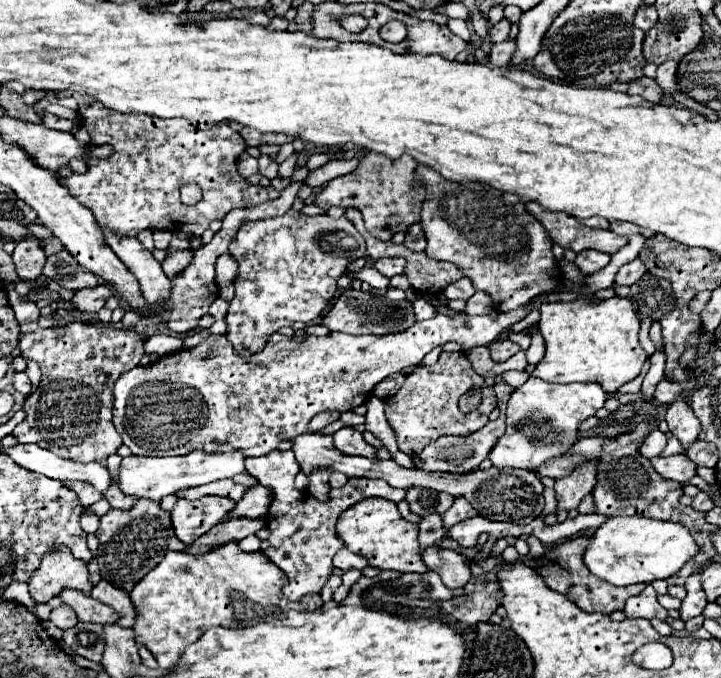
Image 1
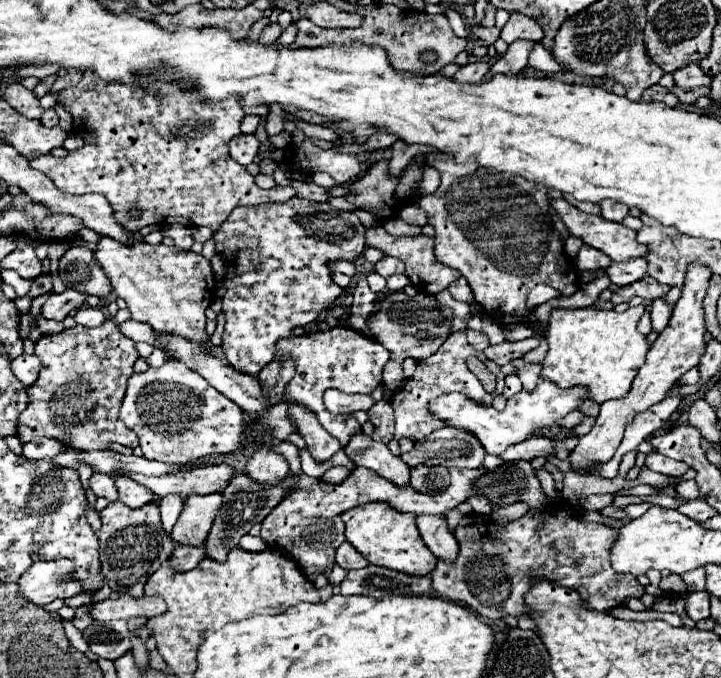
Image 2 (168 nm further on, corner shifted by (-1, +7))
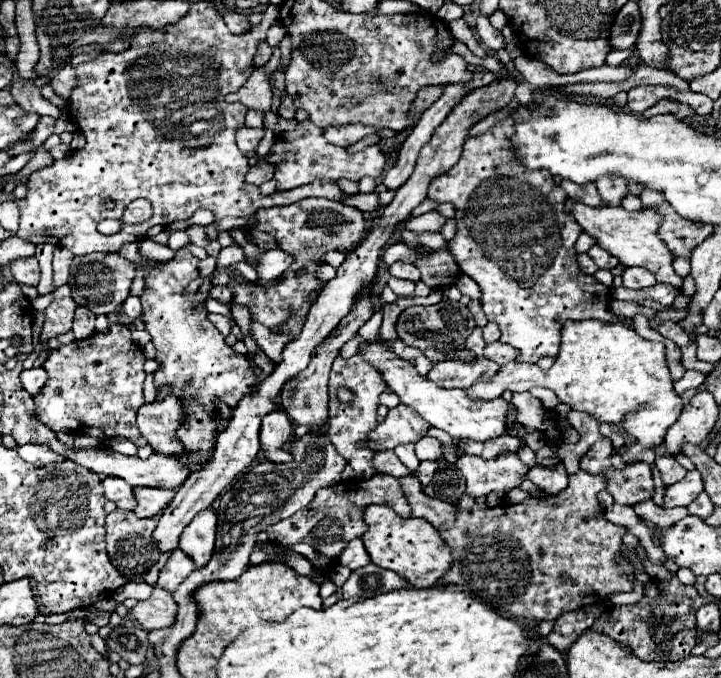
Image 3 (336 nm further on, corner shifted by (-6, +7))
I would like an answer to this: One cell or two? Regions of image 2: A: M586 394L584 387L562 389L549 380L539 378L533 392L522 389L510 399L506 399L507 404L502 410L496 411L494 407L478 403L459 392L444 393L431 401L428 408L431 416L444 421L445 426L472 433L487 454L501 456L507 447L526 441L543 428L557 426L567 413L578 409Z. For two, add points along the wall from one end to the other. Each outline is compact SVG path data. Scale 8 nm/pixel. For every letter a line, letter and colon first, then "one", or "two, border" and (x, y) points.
A: one

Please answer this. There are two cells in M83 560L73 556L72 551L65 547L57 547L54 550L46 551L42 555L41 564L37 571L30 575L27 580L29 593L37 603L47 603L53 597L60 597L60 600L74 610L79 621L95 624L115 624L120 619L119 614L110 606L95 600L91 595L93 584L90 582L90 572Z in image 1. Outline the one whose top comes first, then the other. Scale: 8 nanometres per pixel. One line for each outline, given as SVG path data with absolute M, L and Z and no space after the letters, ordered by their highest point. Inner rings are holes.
M65 547L46 551L39 568L26 581L30 596L37 603L47 603L51 598L61 595L65 588L74 588L91 595L93 584L86 565Z
M65 588L59 597L74 610L79 621L103 625L115 624L120 619L119 614L110 606L74 588Z

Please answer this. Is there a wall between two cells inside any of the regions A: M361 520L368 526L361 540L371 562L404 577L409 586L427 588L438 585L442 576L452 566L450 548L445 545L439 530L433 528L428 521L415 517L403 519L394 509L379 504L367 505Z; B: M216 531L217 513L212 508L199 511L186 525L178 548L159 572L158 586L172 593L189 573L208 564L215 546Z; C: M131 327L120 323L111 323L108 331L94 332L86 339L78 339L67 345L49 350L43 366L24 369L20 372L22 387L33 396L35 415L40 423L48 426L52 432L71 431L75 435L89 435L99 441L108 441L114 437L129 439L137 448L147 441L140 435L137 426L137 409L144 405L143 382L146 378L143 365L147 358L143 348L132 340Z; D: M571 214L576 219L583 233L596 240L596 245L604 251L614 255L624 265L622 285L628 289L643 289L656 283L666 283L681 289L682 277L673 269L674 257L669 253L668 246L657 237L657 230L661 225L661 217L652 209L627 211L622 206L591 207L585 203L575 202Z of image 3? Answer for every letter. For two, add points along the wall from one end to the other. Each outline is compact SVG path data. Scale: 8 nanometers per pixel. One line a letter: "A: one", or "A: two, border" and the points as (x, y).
A: one
B: two, border (178, 548), (189, 557), (197, 567)
C: two, border (43, 366), (47, 378), (33, 396)
D: two, border (624, 268), (627, 266), (643, 266), (652, 274), (657, 282)

